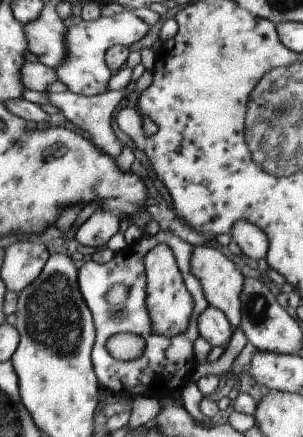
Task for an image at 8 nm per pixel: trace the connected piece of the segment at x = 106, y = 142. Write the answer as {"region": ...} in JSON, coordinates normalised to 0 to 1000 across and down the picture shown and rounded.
{"region":[[[406,204],[393,206],[356,206],[340,208],[333,215],[277,222],[274,217],[257,217],[238,213],[234,208],[211,208],[198,213],[165,213],[158,208],[142,208],[142,220],[155,224],[155,233],[168,243],[182,243],[191,256],[201,256],[215,265],[218,275],[231,275],[254,293],[274,297],[274,302],[290,302],[297,311],[297,323],[347,352],[380,359],[393,352],[403,332],[393,327],[376,304],[366,300],[366,288],[360,286],[363,265],[373,265],[373,252],[386,247],[386,238],[399,233],[399,227],[419,217]]]}

